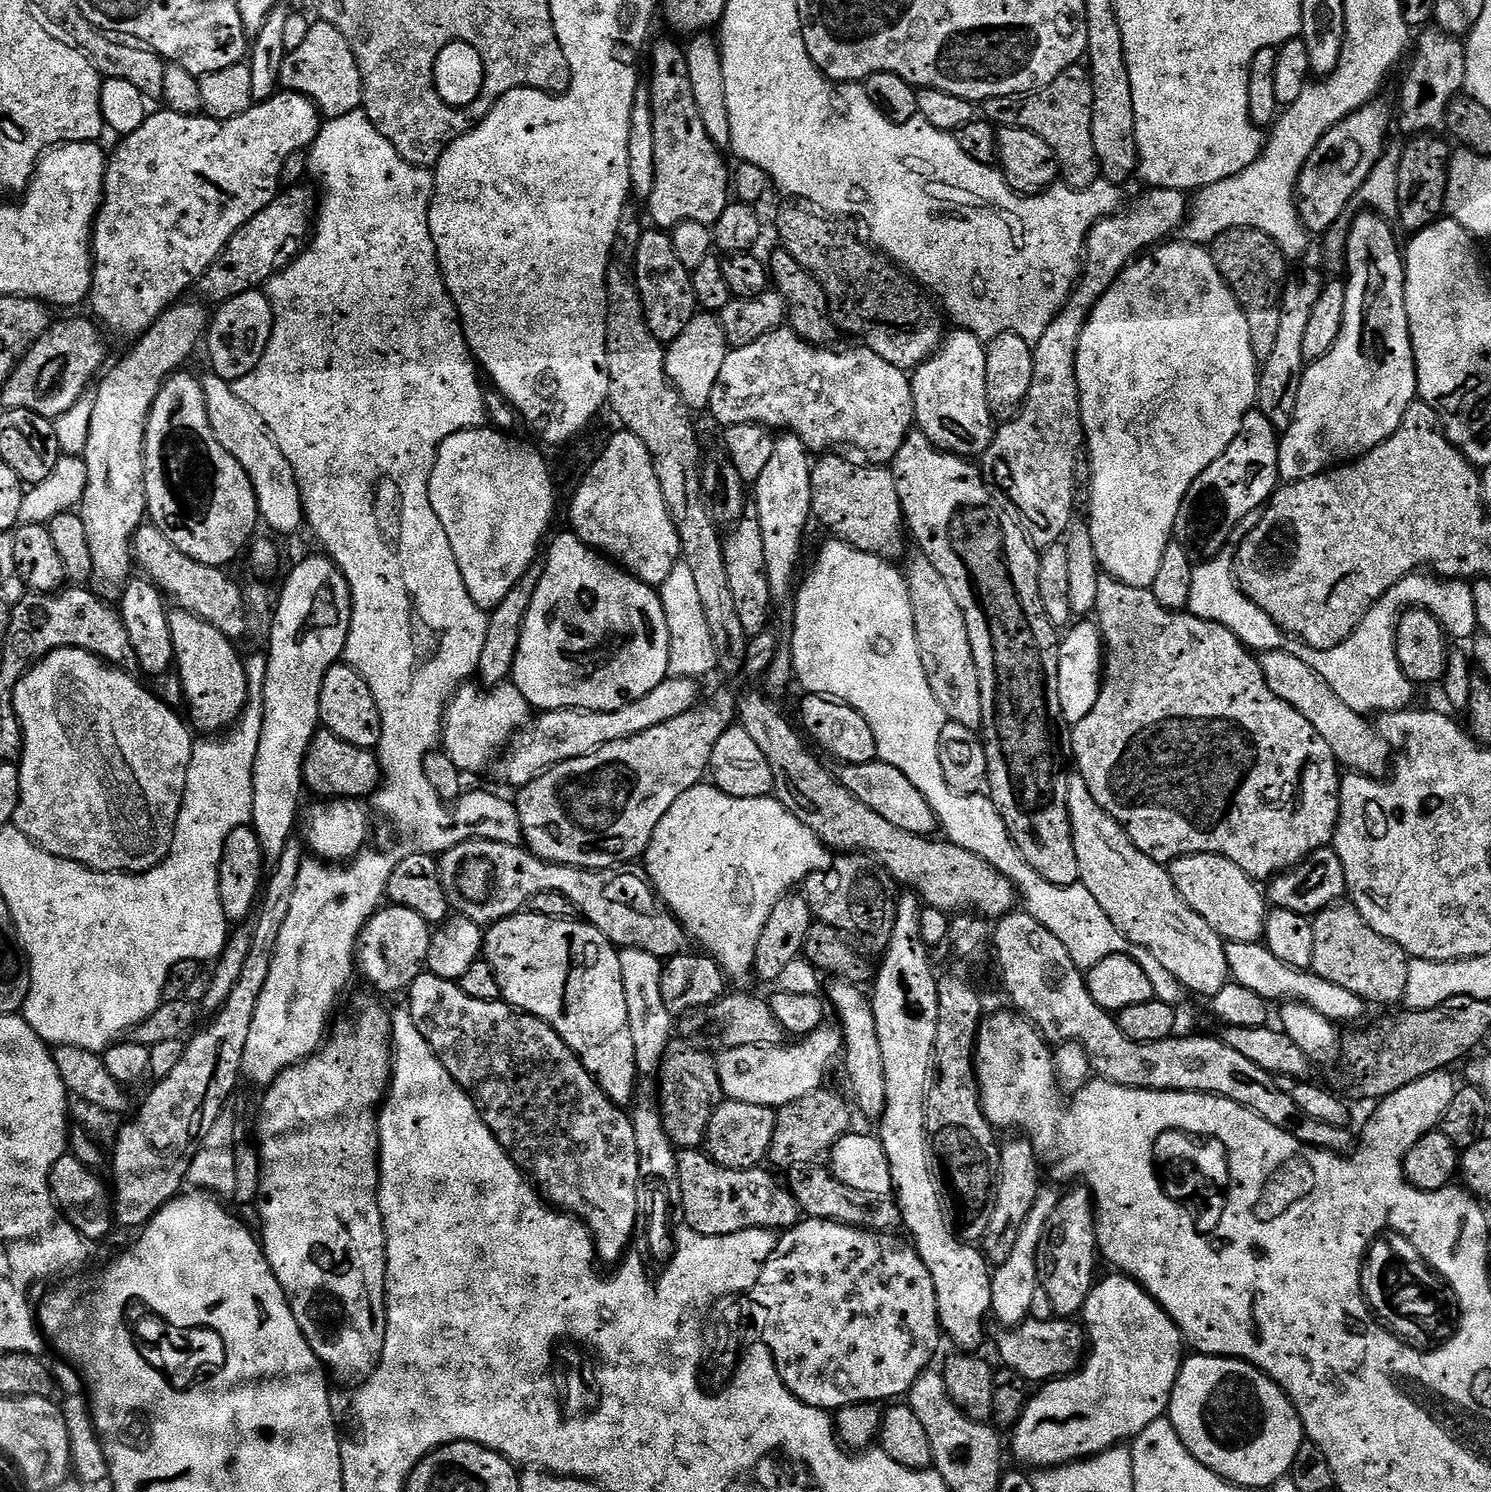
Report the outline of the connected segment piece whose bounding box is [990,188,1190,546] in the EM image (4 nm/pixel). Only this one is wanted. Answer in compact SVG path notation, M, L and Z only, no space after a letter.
M1148 188L1129 208L1127 205L1110 216L1103 216L1088 232L1082 271L1076 287L1054 322L1046 326L1046 334L1035 341L1032 350L1034 378L1030 382L1030 394L1026 394L1026 402L1016 417L1003 421L995 429L990 452L1004 463L1012 479L1011 499L1021 509L1029 508L1036 515L1036 524L1040 528L1031 529L1030 536L1037 545L1057 543L1069 531L1074 520L1072 507L1076 504L1076 463L1080 456L1082 460L1082 449L1086 444L1080 417L1076 355L1086 322L1094 306L1098 306L1120 273L1134 258L1167 241L1171 232L1179 233L1189 211L1190 200L1185 193L1169 188Z

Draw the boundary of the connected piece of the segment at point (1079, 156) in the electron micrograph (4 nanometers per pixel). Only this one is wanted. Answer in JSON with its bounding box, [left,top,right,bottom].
[982,67,1101,188]

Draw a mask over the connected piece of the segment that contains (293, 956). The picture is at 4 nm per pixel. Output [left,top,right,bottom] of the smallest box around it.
[232,110,524,1086]

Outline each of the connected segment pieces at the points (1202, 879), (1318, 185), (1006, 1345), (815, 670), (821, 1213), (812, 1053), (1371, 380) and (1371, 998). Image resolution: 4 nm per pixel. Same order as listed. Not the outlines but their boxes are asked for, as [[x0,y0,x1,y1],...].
[[1170,854,1270,943],[1298,102,1394,233],[996,1319,1086,1382],[790,538,1130,969],[786,1166,901,1233],[716,1026,844,1110],[1280,210,1417,484],[1311,902,1410,1005]]

